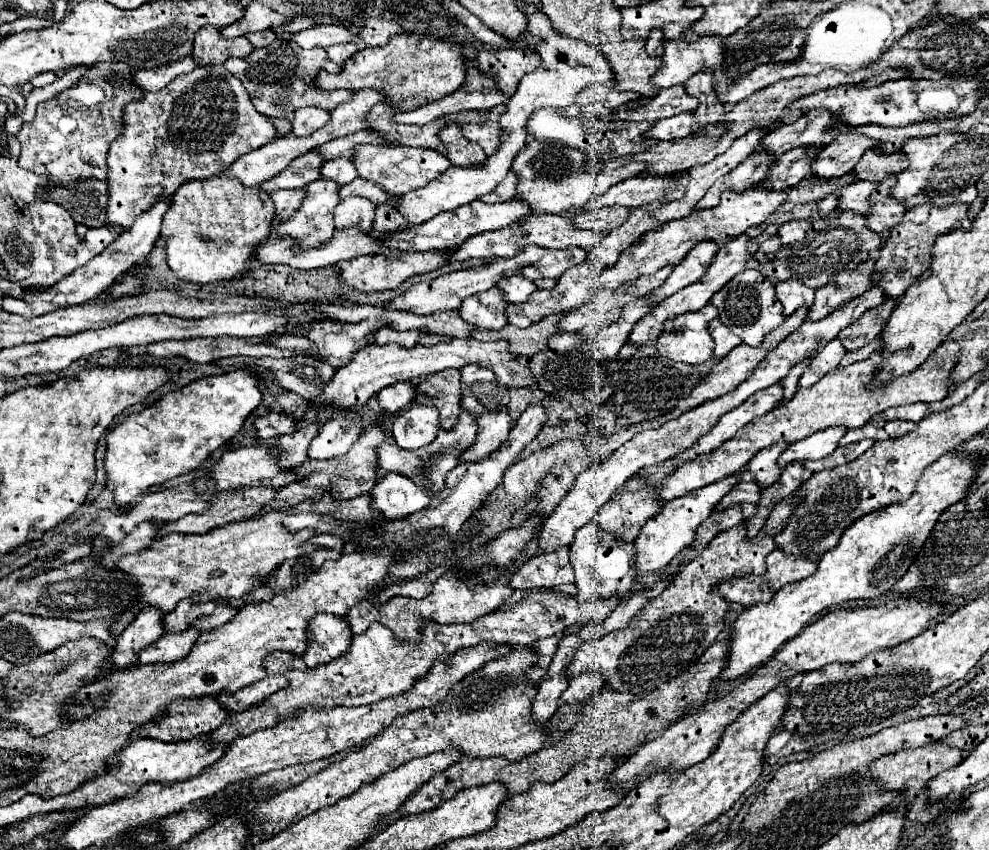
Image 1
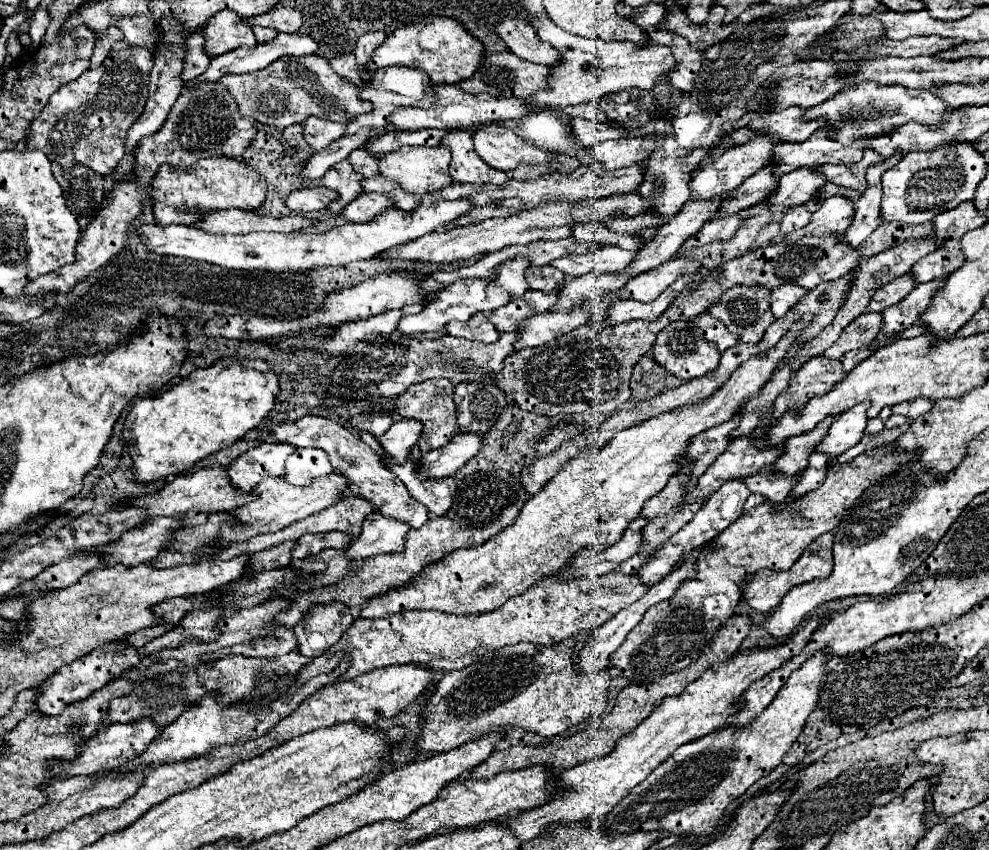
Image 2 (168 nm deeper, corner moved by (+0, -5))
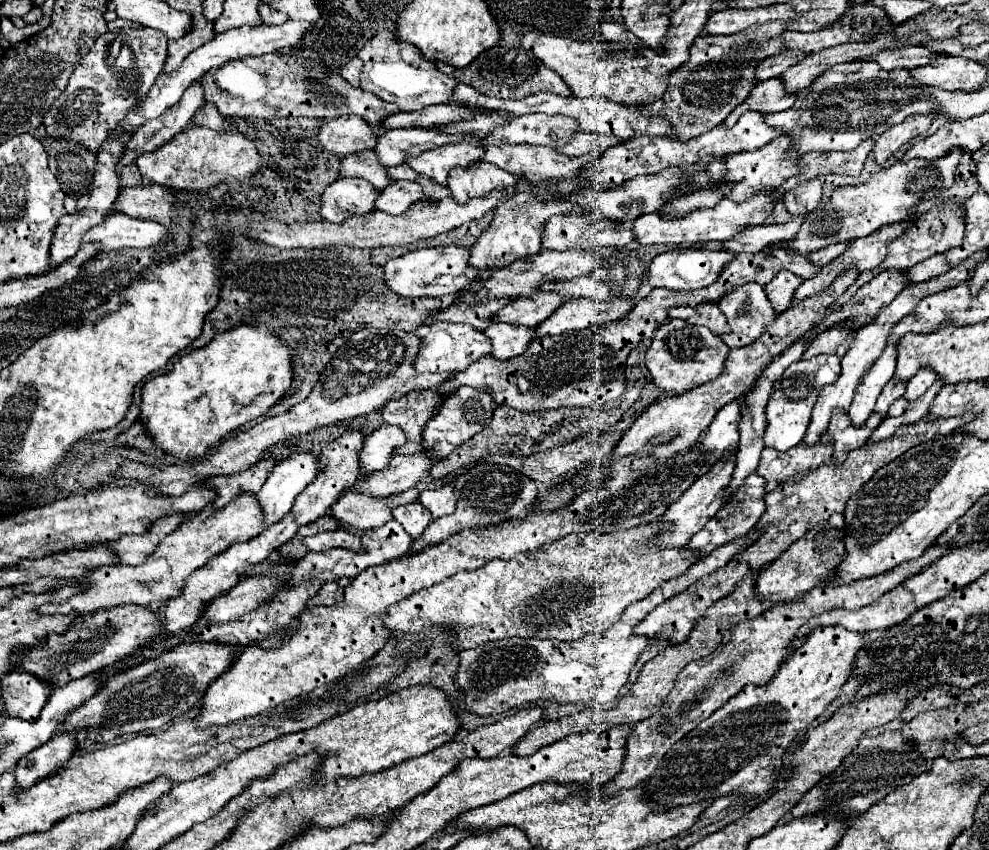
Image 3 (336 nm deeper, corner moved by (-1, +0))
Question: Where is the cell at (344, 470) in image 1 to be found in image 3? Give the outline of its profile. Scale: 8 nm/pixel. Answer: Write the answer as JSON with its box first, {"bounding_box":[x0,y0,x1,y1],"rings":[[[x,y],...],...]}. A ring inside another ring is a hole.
{"bounding_box":[43,492,267,614],"rings":[[[243,492],[239,494],[233,502],[223,506],[223,510],[213,510],[213,506],[207,506],[199,516],[191,522],[183,522],[175,534],[169,534],[163,538],[155,554],[141,564],[141,566],[103,566],[95,574],[87,574],[87,578],[79,578],[81,582],[87,582],[89,588],[81,594],[75,594],[71,600],[63,604],[47,604],[43,606],[45,614],[89,614],[121,604],[145,604],[149,606],[151,602],[157,600],[169,600],[179,596],[179,590],[183,588],[185,580],[201,566],[207,564],[209,558],[215,554],[227,550],[235,542],[245,542],[249,538],[259,536],[267,528],[263,520],[263,508],[255,494]]]}

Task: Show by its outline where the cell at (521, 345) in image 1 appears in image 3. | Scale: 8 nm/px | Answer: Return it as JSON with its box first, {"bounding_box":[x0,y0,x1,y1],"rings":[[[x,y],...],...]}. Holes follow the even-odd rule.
{"bounding_box":[113,330,457,496],"rings":[[[359,330],[355,338],[351,338],[349,344],[343,344],[337,354],[333,354],[331,362],[351,360],[347,362],[347,370],[331,370],[331,362],[321,372],[319,382],[315,384],[313,392],[305,398],[305,402],[295,404],[287,414],[273,416],[265,420],[263,424],[257,424],[255,428],[241,432],[233,438],[227,438],[219,450],[209,456],[207,460],[199,460],[195,464],[185,462],[183,466],[143,466],[137,462],[125,462],[121,466],[119,478],[113,482],[115,486],[123,486],[125,480],[137,480],[141,484],[153,486],[155,490],[149,490],[149,494],[167,494],[167,496],[181,496],[199,482],[205,482],[213,476],[231,476],[243,470],[249,470],[263,454],[277,444],[279,440],[289,440],[299,434],[305,434],[309,430],[315,430],[319,426],[327,426],[341,420],[351,420],[355,416],[365,416],[371,412],[379,412],[391,398],[403,396],[411,390],[421,388],[437,388],[439,384],[453,378],[457,372],[437,372],[437,374],[417,374],[415,372],[415,358],[417,348],[421,344],[421,338],[411,332],[387,332],[387,330]]]}

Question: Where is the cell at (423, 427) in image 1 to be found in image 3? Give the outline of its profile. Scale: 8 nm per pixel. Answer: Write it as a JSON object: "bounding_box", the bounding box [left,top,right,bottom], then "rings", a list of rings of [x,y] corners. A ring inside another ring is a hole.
{"bounding_box":[361,424,405,472],"rings":[[[383,424],[379,430],[371,432],[365,438],[361,458],[361,470],[363,472],[377,472],[389,466],[393,452],[405,444],[405,432],[399,426]]]}

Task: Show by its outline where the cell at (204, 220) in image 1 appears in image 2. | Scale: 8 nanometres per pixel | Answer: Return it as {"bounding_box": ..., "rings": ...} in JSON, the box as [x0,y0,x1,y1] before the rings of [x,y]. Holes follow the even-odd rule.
{"bounding_box":[152,157,266,225],"rings":[[[210,157],[210,159],[200,159],[194,163],[194,167],[188,169],[178,169],[170,165],[158,167],[158,173],[152,179],[152,207],[154,207],[154,217],[160,225],[168,223],[182,223],[182,225],[192,225],[198,217],[192,213],[180,213],[178,207],[204,207],[204,209],[246,209],[246,211],[256,211],[264,197],[266,197],[266,179],[246,165],[244,161],[238,159],[222,159],[222,157]]]}

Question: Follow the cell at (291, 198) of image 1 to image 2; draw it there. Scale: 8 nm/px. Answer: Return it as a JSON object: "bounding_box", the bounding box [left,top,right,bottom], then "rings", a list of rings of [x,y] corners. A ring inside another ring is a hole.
{"bounding_box":[286,185,338,213],"rings":[[[314,185],[314,187],[294,191],[286,199],[286,205],[298,213],[314,213],[314,211],[324,211],[334,199],[338,199],[336,191],[330,191],[328,187],[322,185]]]}

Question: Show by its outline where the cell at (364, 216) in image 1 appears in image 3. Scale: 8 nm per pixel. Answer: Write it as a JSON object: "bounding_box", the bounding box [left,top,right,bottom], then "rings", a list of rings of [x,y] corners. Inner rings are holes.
{"bounding_box":[375,180,425,214],"rings":[[[399,180],[399,182],[391,182],[385,190],[379,192],[375,200],[375,210],[383,210],[389,214],[403,214],[413,202],[419,200],[425,200],[421,186],[417,182]]]}

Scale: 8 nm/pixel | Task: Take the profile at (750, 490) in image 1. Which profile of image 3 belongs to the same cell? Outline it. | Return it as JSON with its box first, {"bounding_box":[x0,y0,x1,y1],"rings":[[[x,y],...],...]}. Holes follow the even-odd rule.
{"bounding_box":[755,436,833,482],"rings":[[[825,436],[823,442],[815,450],[803,450],[801,446],[793,446],[787,452],[775,452],[775,450],[763,450],[759,468],[755,470],[759,476],[763,476],[767,482],[785,482],[789,478],[795,478],[795,474],[811,472],[815,466],[827,462],[831,458],[833,450],[829,448]]]}

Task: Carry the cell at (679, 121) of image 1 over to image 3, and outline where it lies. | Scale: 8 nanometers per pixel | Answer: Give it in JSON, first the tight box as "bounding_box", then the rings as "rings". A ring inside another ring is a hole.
{"bounding_box":[559,132,619,156],"rings":[[[579,132],[573,136],[569,144],[559,148],[565,156],[583,156],[589,152],[603,154],[607,148],[613,148],[619,144],[619,138],[615,136],[603,136],[603,134],[591,134],[591,132]]]}

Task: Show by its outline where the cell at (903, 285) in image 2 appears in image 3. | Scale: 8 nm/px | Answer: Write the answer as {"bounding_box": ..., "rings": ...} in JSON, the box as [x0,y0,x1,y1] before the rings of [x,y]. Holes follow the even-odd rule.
{"bounding_box":[905,254,947,286],"rings":[[[937,254],[937,256],[931,256],[923,262],[919,262],[919,266],[913,266],[911,270],[905,272],[905,278],[907,278],[907,286],[913,286],[913,284],[919,284],[919,282],[925,282],[929,278],[935,278],[939,274],[943,274],[947,270],[947,262],[943,262],[943,256]]]}

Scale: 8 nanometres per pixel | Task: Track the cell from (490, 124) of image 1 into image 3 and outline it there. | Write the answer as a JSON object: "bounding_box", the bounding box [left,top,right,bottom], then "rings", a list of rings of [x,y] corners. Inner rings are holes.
{"bounding_box":[485,144,601,180],"rings":[[[487,144],[485,146],[485,162],[491,162],[503,170],[507,170],[513,176],[527,176],[531,180],[553,180],[553,178],[571,178],[571,174],[579,174],[589,166],[589,162],[595,162],[595,158],[601,158],[599,154],[587,154],[579,158],[569,158],[561,154],[557,148],[551,146],[531,146],[531,144]]]}

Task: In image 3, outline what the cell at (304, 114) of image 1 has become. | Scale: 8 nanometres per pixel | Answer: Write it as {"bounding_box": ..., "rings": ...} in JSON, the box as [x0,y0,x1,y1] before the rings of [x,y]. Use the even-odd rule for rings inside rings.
{"bounding_box":[317,116,377,156],"rings":[[[343,116],[323,120],[317,138],[325,150],[345,156],[375,146],[377,134],[371,134],[371,128],[363,120],[355,116]]]}

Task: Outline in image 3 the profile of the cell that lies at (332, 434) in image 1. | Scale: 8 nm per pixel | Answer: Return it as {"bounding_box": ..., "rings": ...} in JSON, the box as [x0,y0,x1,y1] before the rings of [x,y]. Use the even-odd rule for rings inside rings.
{"bounding_box":[257,450,321,522],"rings":[[[297,450],[281,460],[257,492],[265,522],[279,522],[291,510],[293,500],[319,476],[321,470],[321,460],[305,450]]]}

